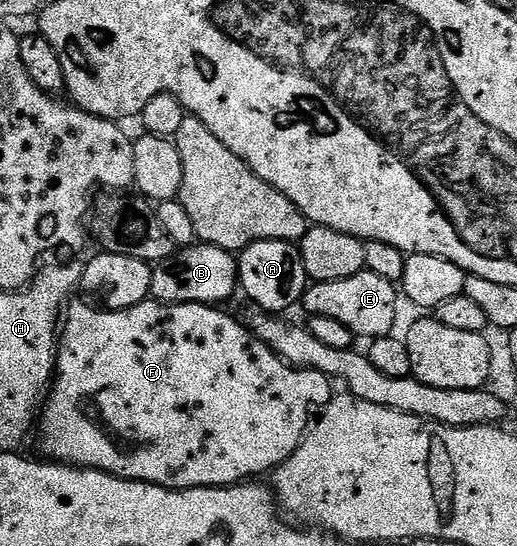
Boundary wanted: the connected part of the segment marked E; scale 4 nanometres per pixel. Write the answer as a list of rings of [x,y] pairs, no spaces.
[[[365,269],[348,280],[313,283],[302,298],[301,305],[306,306],[307,315],[332,316],[332,320],[340,320],[340,324],[344,324],[359,339],[373,340],[387,337],[393,331],[390,329],[398,318],[398,298],[400,302],[395,283]]]

